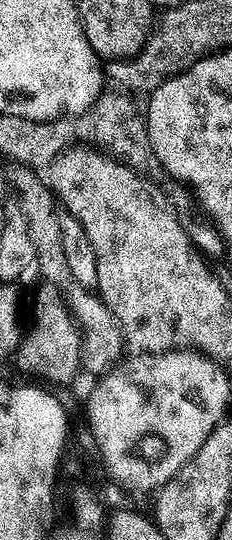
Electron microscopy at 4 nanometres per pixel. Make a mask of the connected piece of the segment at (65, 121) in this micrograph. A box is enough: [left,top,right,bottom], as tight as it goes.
[19,90,198,234]

